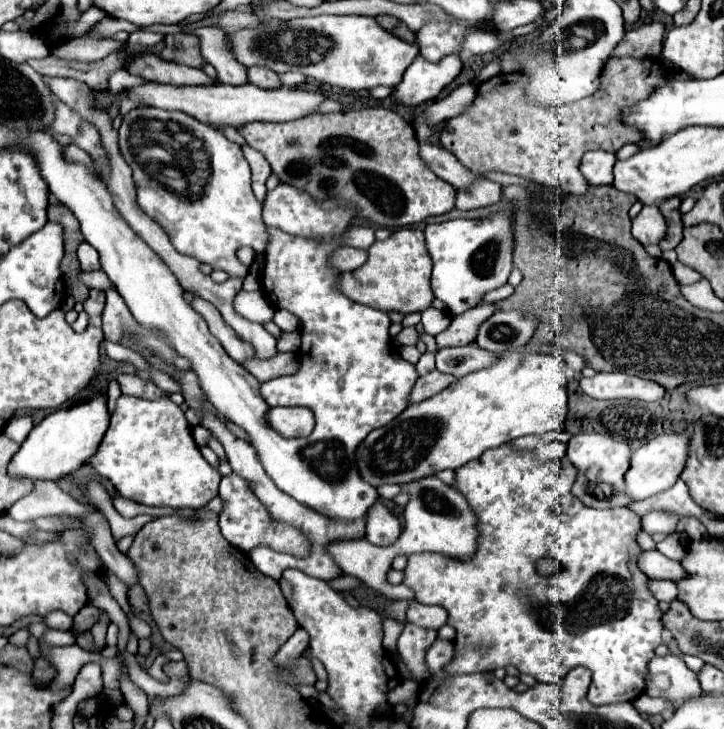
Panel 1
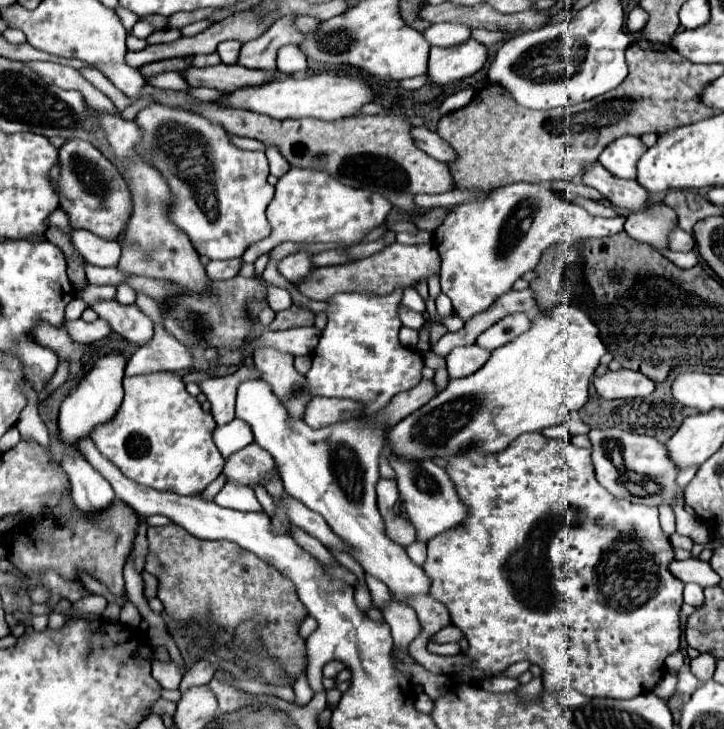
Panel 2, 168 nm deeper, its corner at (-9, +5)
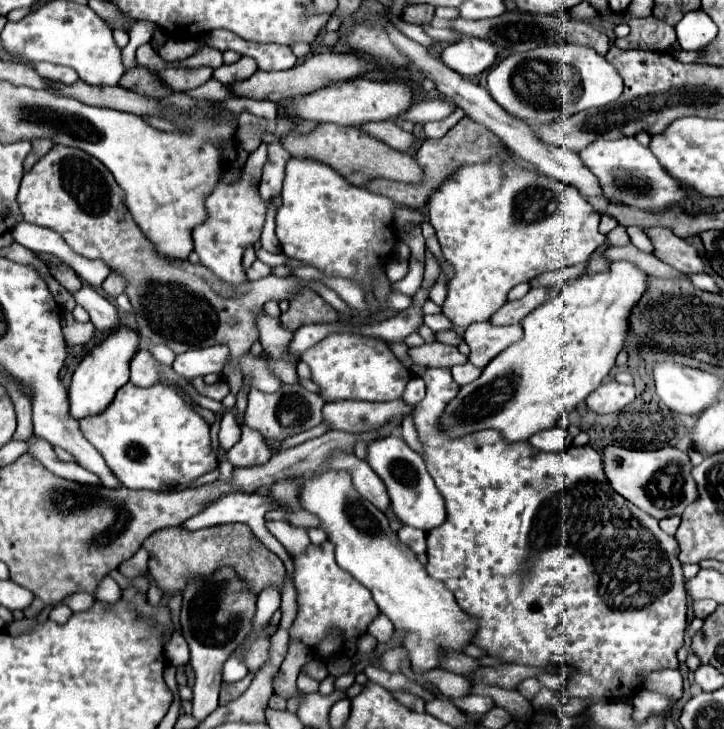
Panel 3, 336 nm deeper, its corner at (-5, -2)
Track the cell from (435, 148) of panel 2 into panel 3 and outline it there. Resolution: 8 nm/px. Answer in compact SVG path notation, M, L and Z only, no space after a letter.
M389 120L387 122L367 122L361 126L361 130L365 130L371 136L377 136L385 144L389 144L391 148L401 150L401 152L411 152L415 146L413 134L401 130L397 124L393 124Z

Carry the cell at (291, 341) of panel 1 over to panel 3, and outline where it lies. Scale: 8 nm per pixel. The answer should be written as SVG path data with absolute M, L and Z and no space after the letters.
M303 290L295 298L289 300L289 310L279 316L281 326L295 332L305 324L321 324L321 322L335 322L337 312L317 294Z

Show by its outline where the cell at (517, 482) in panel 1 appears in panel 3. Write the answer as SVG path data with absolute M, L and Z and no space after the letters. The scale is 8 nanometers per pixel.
M425 368L421 376L427 384L427 396L415 406L415 428L419 432L419 440L425 448L425 464L435 480L435 486L439 488L441 496L445 498L447 506L447 520L439 526L427 532L427 572L431 578L443 582L455 596L457 604L463 608L465 614L475 616L479 620L479 626L473 636L473 644L479 646L487 656L501 660L503 664L523 664L523 666L569 666L575 672L567 676L563 692L553 692L547 688L541 688L541 692L531 700L535 710L545 712L557 712L569 698L589 698L593 702L603 700L627 700L631 698L645 682L645 678L657 670L657 668L677 668L677 650L683 646L683 632L687 626L687 592L685 592L685 576L681 570L681 562L677 560L679 546L673 536L665 534L657 520L649 516L647 512L639 510L637 506L629 504L623 496L611 490L607 484L607 478L603 474L601 456L591 446L571 446L565 452L541 452L533 448L529 442L517 442L509 444L501 438L499 432L493 430L481 430L473 432L471 436L463 438L447 438L439 432L435 418L441 416L443 408L449 400L457 394L459 386L453 382L449 368Z

